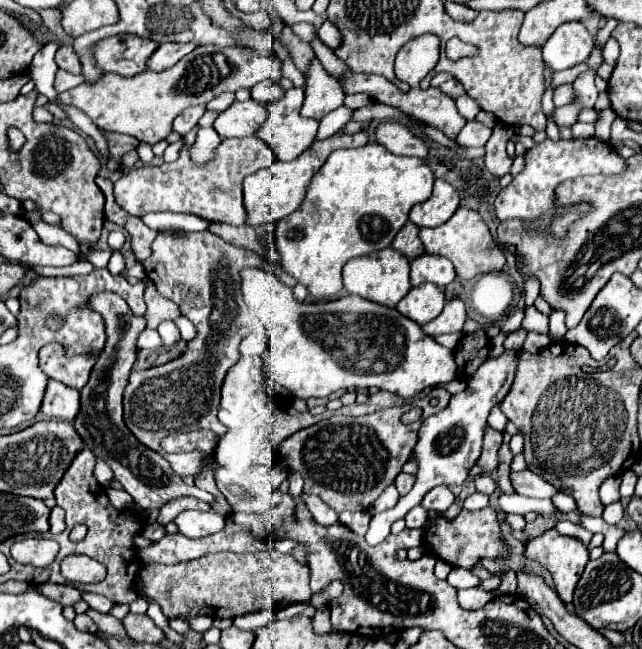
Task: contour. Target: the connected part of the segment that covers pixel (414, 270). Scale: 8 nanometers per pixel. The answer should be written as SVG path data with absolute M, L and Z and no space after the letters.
M423 253L421 257L411 261L411 285L417 287L421 283L435 283L437 287L445 287L455 279L453 263L441 255Z

